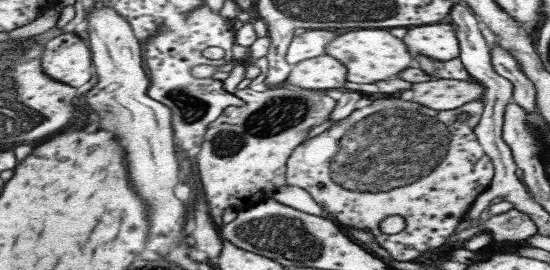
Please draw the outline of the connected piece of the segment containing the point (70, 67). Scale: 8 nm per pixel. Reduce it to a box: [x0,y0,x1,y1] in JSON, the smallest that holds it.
[41,32,91,89]

